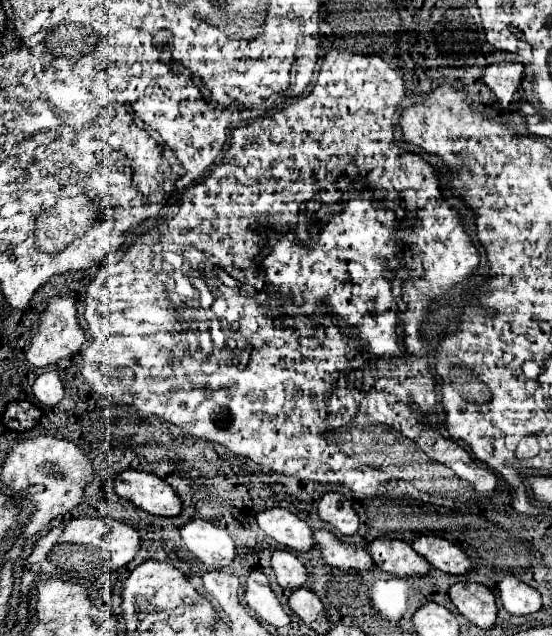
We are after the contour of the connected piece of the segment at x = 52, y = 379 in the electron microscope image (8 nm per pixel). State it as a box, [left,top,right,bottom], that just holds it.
[32,371,64,407]

